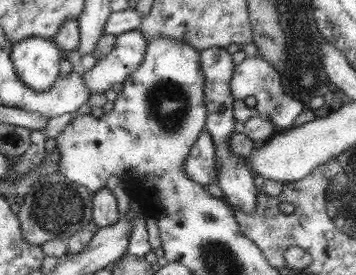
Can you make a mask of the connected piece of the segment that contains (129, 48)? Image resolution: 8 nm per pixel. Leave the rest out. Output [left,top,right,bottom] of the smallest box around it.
[81,29,146,94]

